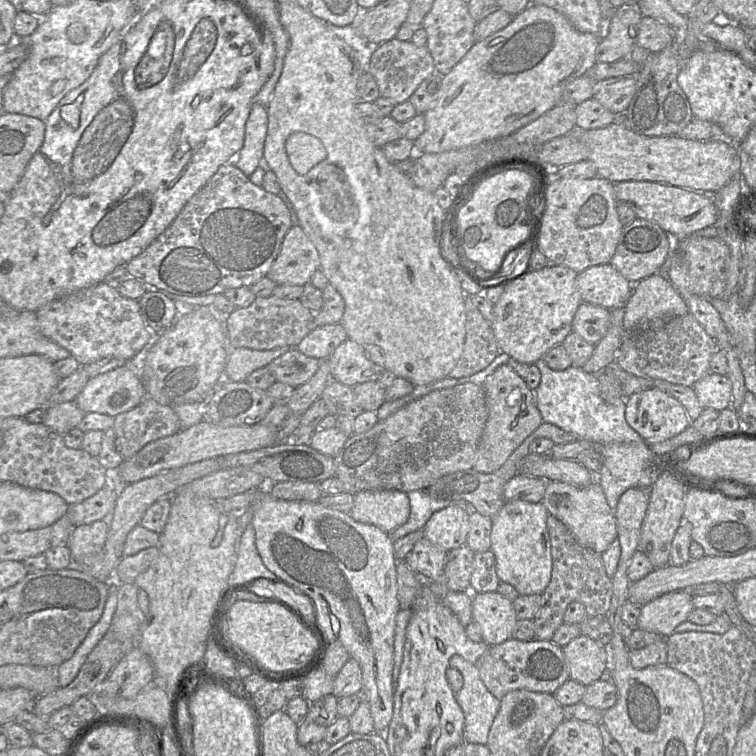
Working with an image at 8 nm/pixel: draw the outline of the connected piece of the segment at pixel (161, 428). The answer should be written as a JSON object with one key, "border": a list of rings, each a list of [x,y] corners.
{"border":[[[144,398],[134,408],[114,417],[115,446],[126,460],[146,444],[179,432],[182,427],[174,408]]]}

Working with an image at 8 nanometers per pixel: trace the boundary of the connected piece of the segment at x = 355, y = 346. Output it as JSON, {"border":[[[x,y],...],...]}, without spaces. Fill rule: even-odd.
{"border":[[[349,338],[334,350],[327,362],[333,380],[349,387],[376,381],[386,371],[368,358],[362,345]]]}

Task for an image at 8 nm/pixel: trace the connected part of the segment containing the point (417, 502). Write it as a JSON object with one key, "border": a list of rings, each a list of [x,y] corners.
{"border":[[[426,489],[407,492],[410,504],[410,514],[406,523],[389,533],[393,542],[409,533],[423,529],[433,513],[459,501],[440,500],[431,497]]]}

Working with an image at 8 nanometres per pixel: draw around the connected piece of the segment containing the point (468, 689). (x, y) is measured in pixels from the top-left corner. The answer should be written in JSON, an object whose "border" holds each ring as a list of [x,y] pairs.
{"border":[[[453,655],[449,659],[449,666],[456,668],[464,681],[462,688],[455,693],[465,718],[463,741],[486,745],[490,728],[500,708],[500,700],[484,685],[476,664]]]}

